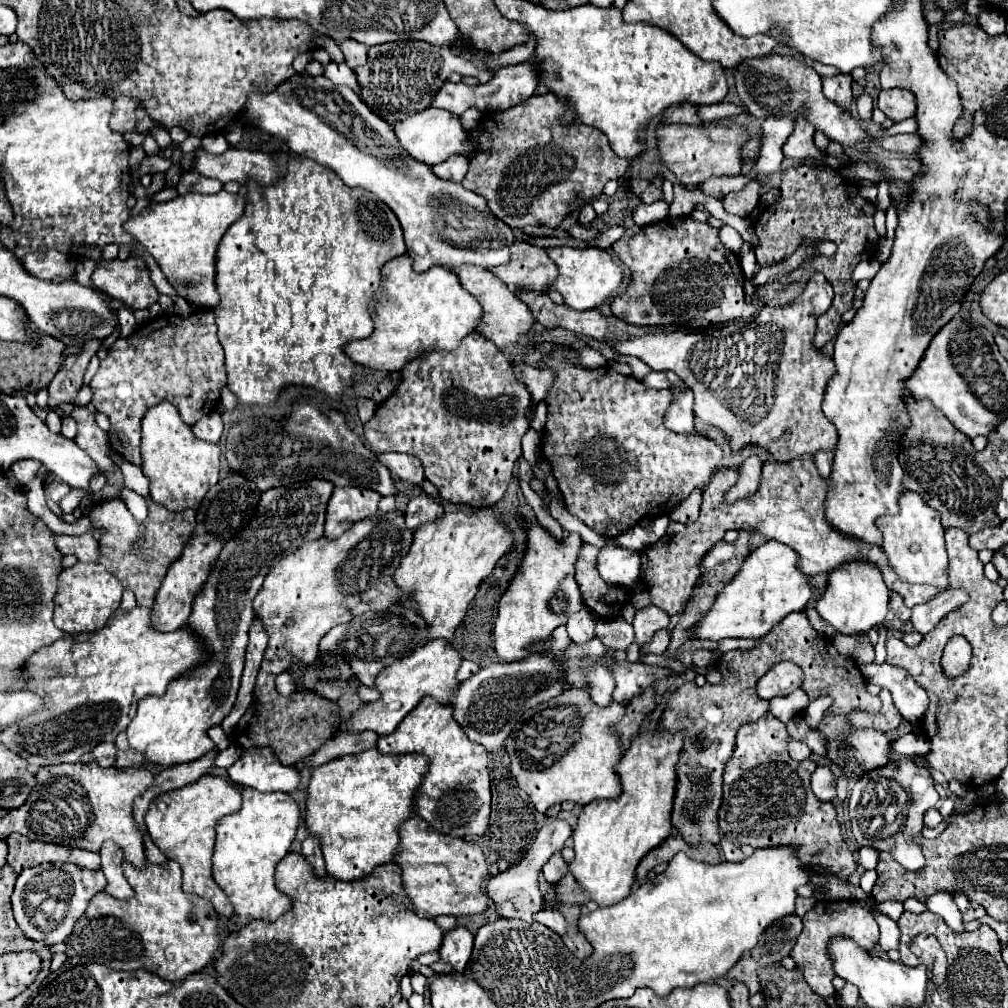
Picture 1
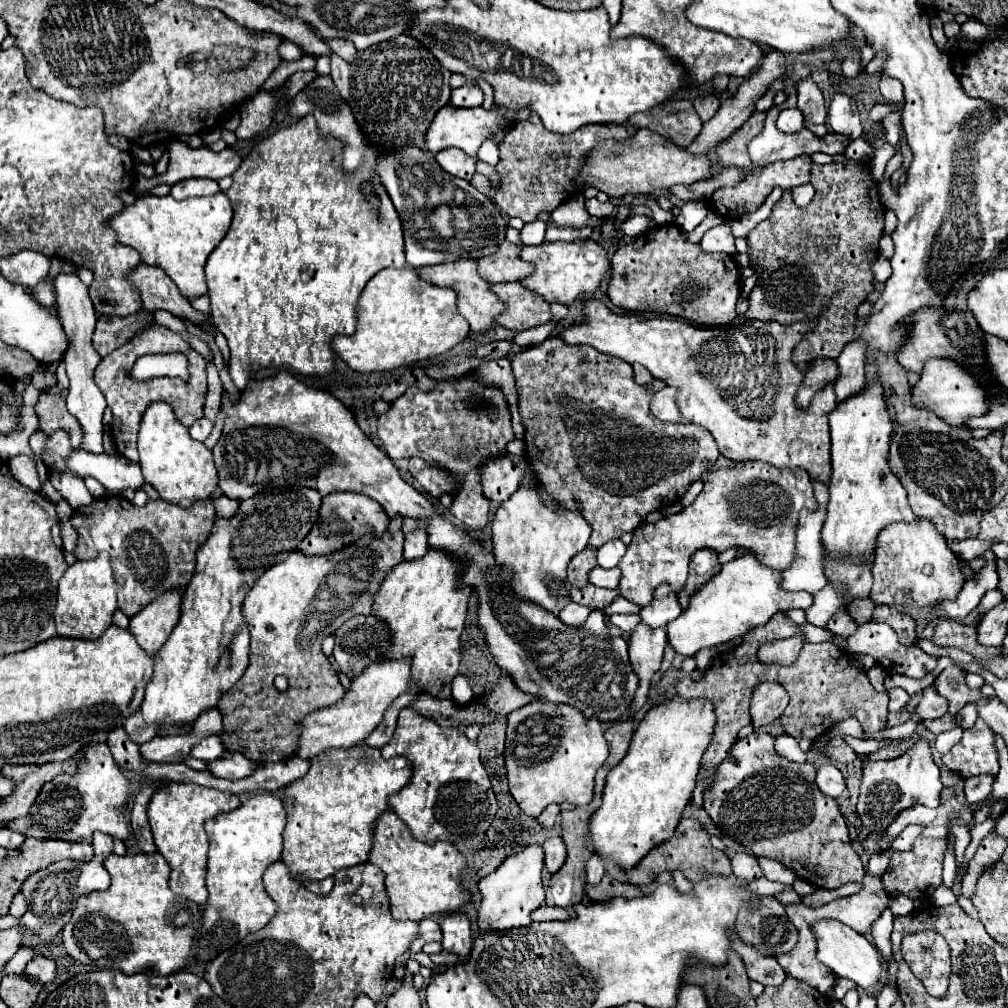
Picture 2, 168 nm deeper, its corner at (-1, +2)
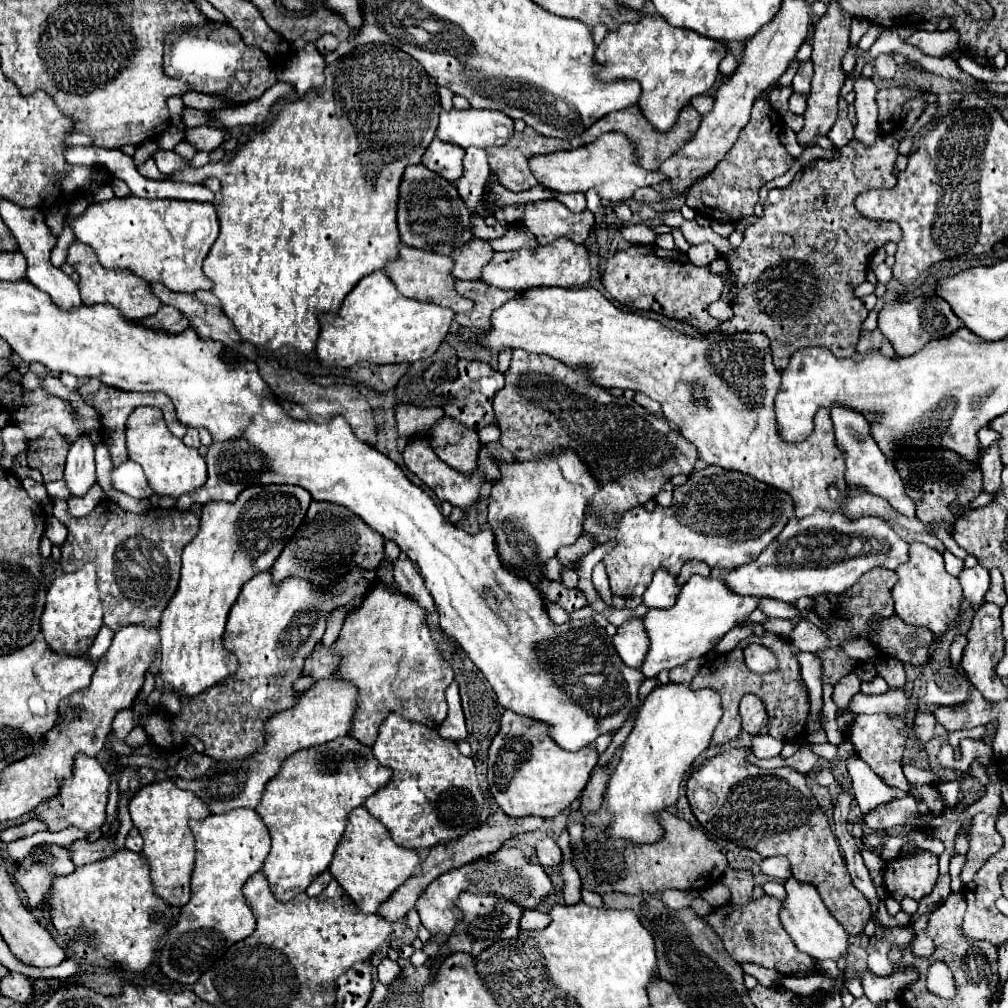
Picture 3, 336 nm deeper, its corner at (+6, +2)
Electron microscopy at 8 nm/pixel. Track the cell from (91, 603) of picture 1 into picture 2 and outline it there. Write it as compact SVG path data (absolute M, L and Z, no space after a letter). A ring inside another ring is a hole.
M99 555L93 561L77 561L63 573L59 579L57 607L53 613L59 637L97 639L111 625L113 613L117 609L117 585L111 571L109 557Z

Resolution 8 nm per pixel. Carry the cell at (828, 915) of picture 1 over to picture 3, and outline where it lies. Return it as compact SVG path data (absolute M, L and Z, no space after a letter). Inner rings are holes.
M760 897L756 901L750 901L748 905L732 905L726 903L722 907L716 907L708 917L706 923L722 937L726 939L726 951L736 959L736 963L756 963L766 969L780 971L782 975L788 977L804 977L810 973L814 961L796 945L792 943L790 935L784 931L778 913L782 909L782 903L774 897Z

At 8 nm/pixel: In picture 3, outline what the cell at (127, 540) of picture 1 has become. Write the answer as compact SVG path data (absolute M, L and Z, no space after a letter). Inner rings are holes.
M110 499L100 501L96 509L82 519L70 517L66 509L66 501L52 501L52 515L68 527L68 539L60 547L60 565L64 573L72 573L88 561L96 561L104 625L112 631L128 625L158 627L160 615L178 587L182 549L198 533L200 519L180 509L128 513ZM116 575L122 575L120 581L114 579Z

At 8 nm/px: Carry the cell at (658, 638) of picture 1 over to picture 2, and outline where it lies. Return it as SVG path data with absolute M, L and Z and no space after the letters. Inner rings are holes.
M639 623L635 631L630 633L629 661L633 673L639 677L639 689L635 691L630 717L633 717L646 703L651 677L661 667L665 647L667 647L667 632L664 627L651 629Z

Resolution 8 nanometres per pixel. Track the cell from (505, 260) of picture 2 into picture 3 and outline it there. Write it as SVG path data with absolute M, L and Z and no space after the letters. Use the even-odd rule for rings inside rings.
M472 239L472 241L468 241L468 245L464 249L452 251L452 259L454 259L452 275L456 279L470 279L470 281L480 279L482 267L490 261L492 255L494 255L494 251L488 241Z

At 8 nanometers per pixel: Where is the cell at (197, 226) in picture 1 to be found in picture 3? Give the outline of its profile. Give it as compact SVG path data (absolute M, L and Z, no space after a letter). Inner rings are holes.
M126 197L126 199L110 199L102 203L92 203L86 207L82 215L78 215L70 223L76 241L90 245L100 265L106 269L130 271L144 279L146 283L164 283L170 291L178 293L196 293L200 289L210 291L212 281L202 271L202 261L206 259L210 247L218 237L218 217L212 203L196 203L196 201L178 201L178 199L140 199L140 197Z

